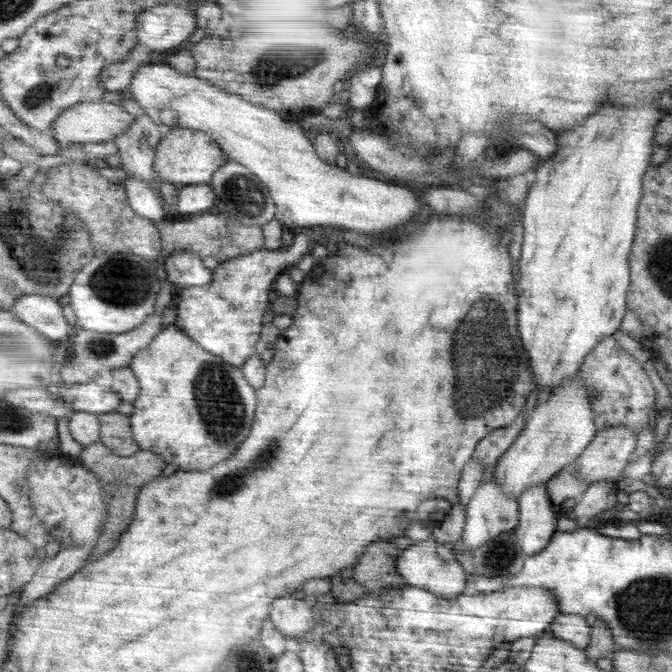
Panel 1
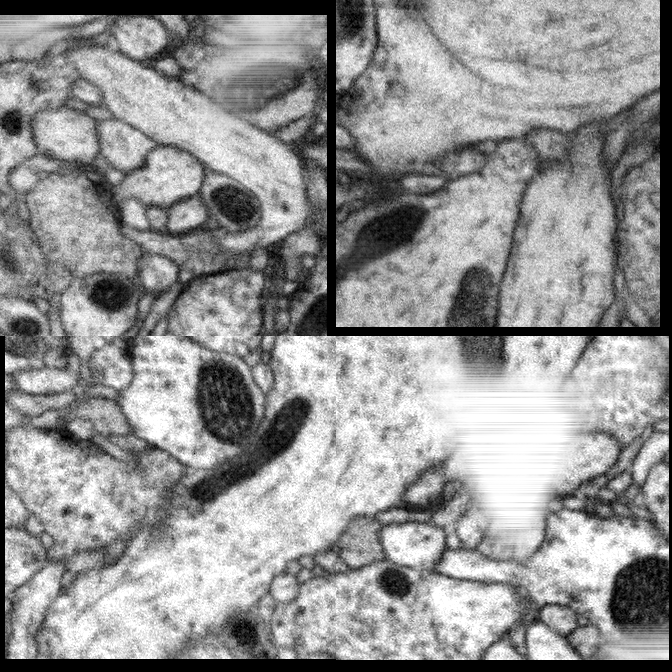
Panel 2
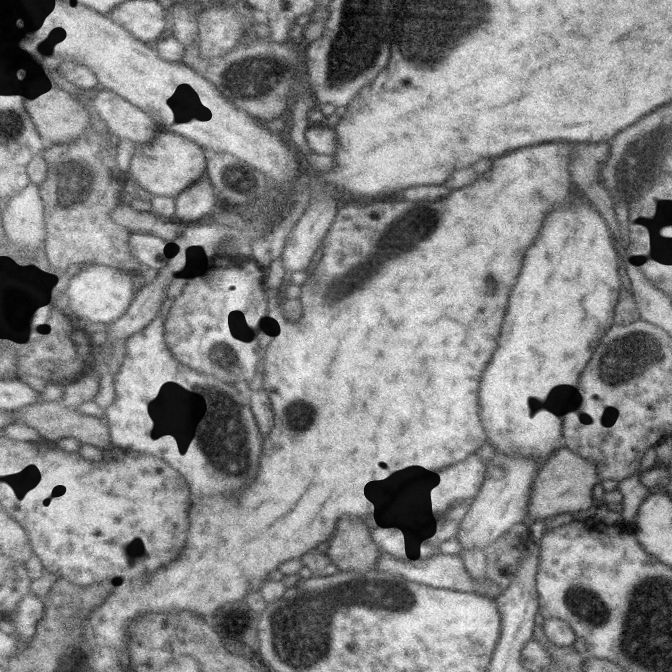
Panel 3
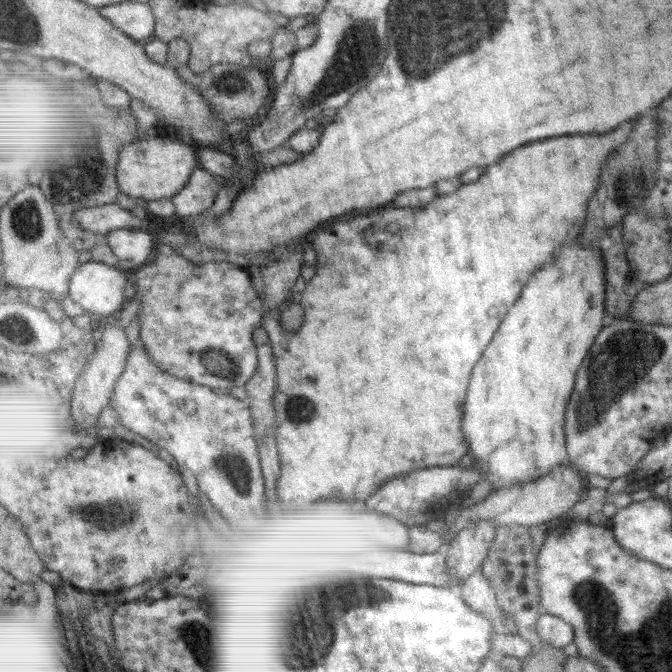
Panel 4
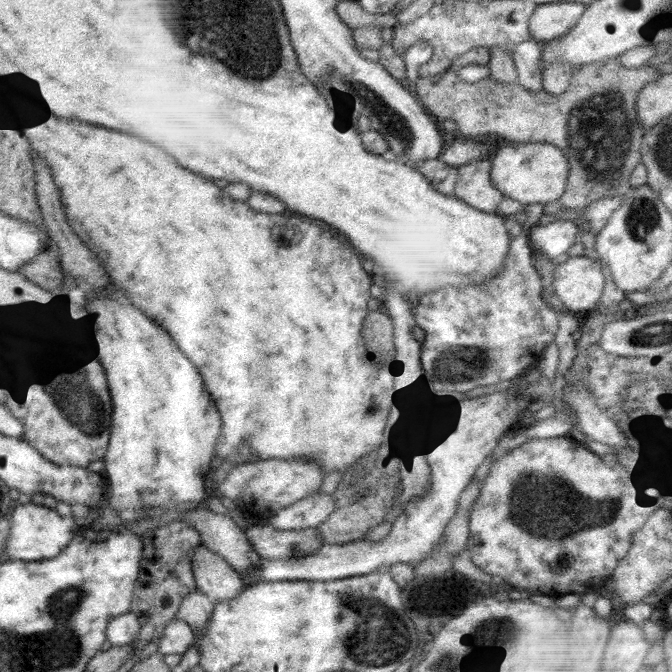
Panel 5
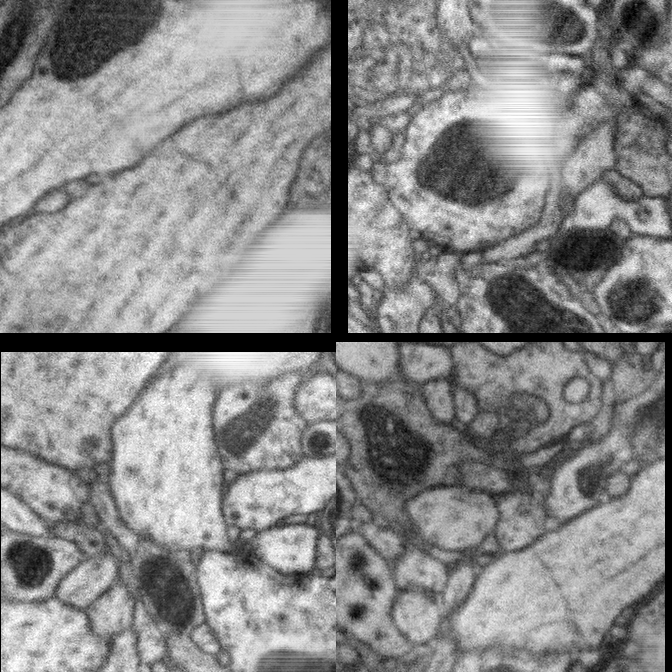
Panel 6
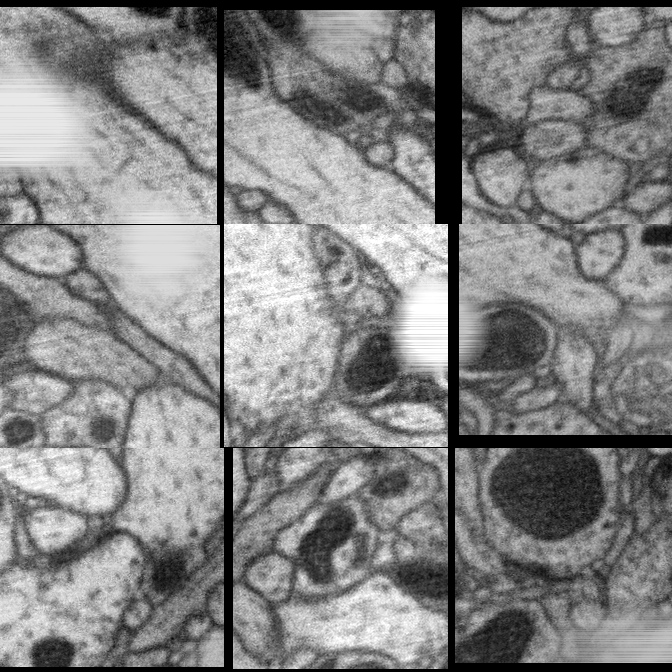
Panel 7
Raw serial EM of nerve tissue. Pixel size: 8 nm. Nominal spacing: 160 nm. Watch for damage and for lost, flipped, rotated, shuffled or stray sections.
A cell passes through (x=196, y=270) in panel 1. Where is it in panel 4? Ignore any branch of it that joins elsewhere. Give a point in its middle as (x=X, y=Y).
(x=132, y=247)

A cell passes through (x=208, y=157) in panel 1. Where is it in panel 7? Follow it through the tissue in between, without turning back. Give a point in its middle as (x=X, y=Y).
(x=574, y=187)

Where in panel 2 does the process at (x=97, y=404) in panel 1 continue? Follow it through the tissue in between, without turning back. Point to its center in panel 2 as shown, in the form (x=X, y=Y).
(x=50, y=381)

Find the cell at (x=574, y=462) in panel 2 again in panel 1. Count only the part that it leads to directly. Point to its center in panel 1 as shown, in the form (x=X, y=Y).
(x=605, y=460)

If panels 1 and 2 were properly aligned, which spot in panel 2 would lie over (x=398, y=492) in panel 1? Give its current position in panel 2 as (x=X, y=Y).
(x=395, y=479)

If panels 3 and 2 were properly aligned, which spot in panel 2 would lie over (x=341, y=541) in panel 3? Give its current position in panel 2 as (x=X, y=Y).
(x=338, y=528)

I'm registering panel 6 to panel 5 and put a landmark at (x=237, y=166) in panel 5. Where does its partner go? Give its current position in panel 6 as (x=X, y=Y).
(x=92, y=162)

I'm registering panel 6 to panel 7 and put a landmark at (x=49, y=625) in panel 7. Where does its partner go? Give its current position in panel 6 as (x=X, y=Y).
(x=287, y=645)

